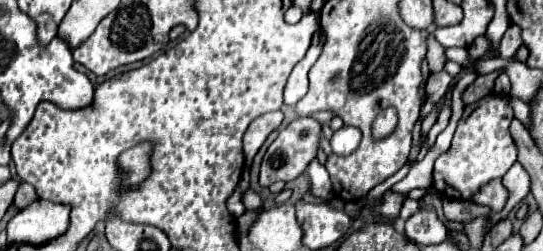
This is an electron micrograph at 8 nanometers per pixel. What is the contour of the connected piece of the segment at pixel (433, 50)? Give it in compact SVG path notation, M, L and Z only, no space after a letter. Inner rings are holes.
M427 31L427 39L429 39L429 45L427 45L429 69L431 69L431 71L441 71L441 69L443 69L443 63L445 63L445 55L443 55L445 49L437 43L437 39L433 37L431 31Z

